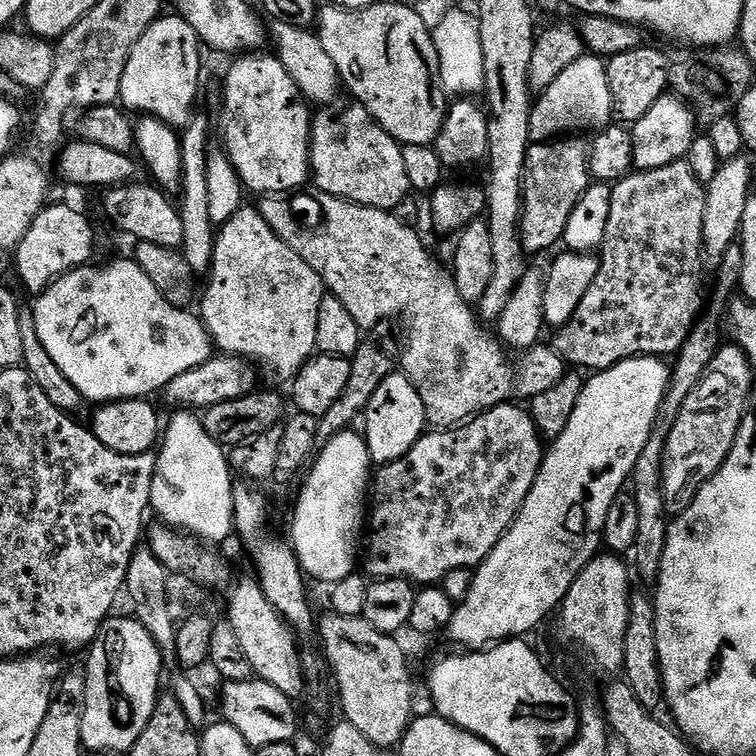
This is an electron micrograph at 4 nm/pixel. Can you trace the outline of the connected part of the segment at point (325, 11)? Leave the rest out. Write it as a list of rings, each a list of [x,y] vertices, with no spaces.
[[[374,2],[366,10],[342,10],[341,8],[321,7],[318,12],[318,39],[322,50],[330,56],[330,62],[340,75],[340,83],[360,104],[372,119],[377,120],[402,146],[431,145],[440,133],[445,109],[436,105],[438,93],[438,54],[432,41],[430,29],[423,24],[415,7],[404,4],[380,4]]]

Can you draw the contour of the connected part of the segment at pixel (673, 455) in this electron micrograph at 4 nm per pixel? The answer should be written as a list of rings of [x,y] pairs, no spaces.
[[[725,343],[714,354],[710,366],[706,366],[698,386],[694,386],[686,402],[682,402],[682,410],[664,446],[662,494],[665,513],[684,512],[700,487],[719,470],[722,462],[726,462],[753,395],[752,372],[754,365],[748,361],[748,355],[735,344]]]

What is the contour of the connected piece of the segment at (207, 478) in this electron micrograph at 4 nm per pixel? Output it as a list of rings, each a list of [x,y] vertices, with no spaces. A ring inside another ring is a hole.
[[[176,410],[171,415],[172,421],[169,424],[167,421],[166,427],[163,429],[162,443],[159,445],[156,456],[156,470],[150,485],[151,511],[153,513],[156,511],[164,519],[161,521],[167,527],[179,530],[197,541],[224,540],[228,535],[231,537],[236,519],[232,501],[234,473],[229,465],[225,449],[218,441],[206,434],[204,421],[195,411]]]

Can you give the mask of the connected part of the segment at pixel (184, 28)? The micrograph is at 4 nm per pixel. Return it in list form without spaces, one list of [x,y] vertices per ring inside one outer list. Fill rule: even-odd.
[[[179,14],[161,15],[146,30],[146,34],[138,38],[128,55],[119,103],[129,113],[154,116],[173,130],[183,129],[194,115],[192,103],[200,86],[200,48],[200,37]]]

